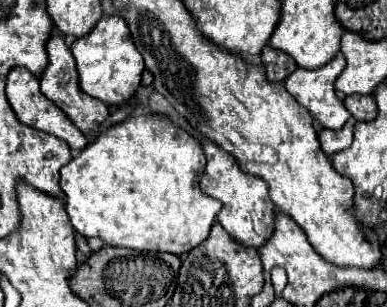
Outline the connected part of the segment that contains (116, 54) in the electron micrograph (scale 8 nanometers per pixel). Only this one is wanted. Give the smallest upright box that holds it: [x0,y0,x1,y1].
[71,17,143,105]

